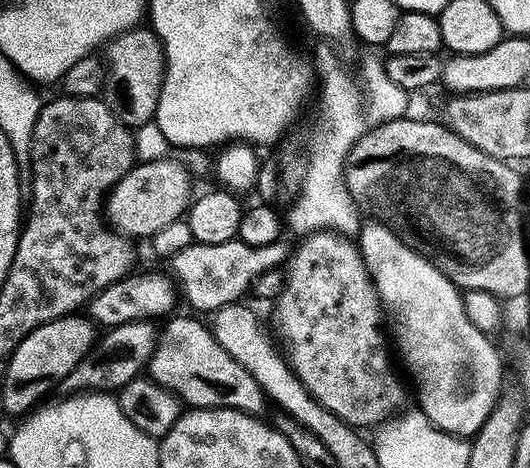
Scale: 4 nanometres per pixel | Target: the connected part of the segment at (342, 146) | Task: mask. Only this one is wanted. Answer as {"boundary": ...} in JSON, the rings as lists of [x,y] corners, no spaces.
{"boundary":[[[321,45],[320,47],[321,50],[318,50],[315,52],[314,56],[312,55],[312,65],[313,69],[315,70],[315,73],[320,77],[320,81],[318,84],[318,96],[320,92],[320,96],[322,98],[322,104],[324,106],[324,122],[321,124],[318,134],[314,134],[310,138],[310,150],[308,152],[308,156],[306,155],[306,165],[305,165],[305,172],[304,172],[304,179],[302,181],[301,188],[299,192],[297,193],[297,196],[295,197],[296,202],[289,208],[288,210],[288,216],[286,212],[286,226],[288,229],[289,228],[297,235],[297,237],[303,238],[307,235],[312,235],[315,232],[321,232],[321,231],[331,231],[331,232],[337,232],[342,236],[346,236],[349,238],[356,238],[359,237],[360,234],[360,229],[363,224],[363,219],[362,216],[360,216],[358,210],[360,210],[358,202],[353,198],[353,196],[349,192],[349,188],[345,184],[345,178],[344,178],[344,170],[347,167],[347,160],[349,156],[350,150],[353,149],[353,146],[357,144],[361,140],[361,138],[365,135],[365,133],[368,131],[368,129],[371,128],[372,122],[373,123],[379,123],[379,124],[384,124],[387,121],[394,121],[394,120],[399,120],[403,119],[407,115],[407,108],[408,108],[408,98],[410,98],[409,93],[402,89],[398,84],[392,82],[390,78],[388,78],[386,74],[386,68],[385,68],[385,63],[381,60],[381,57],[378,58],[374,53],[375,51],[367,51],[370,52],[368,53],[362,60],[362,74],[364,77],[368,78],[368,90],[370,92],[368,96],[368,111],[365,110],[364,108],[364,94],[362,92],[362,86],[361,84],[354,78],[353,74],[349,72],[348,69],[344,68],[339,60],[339,58],[332,52],[334,51],[329,45]]]}

